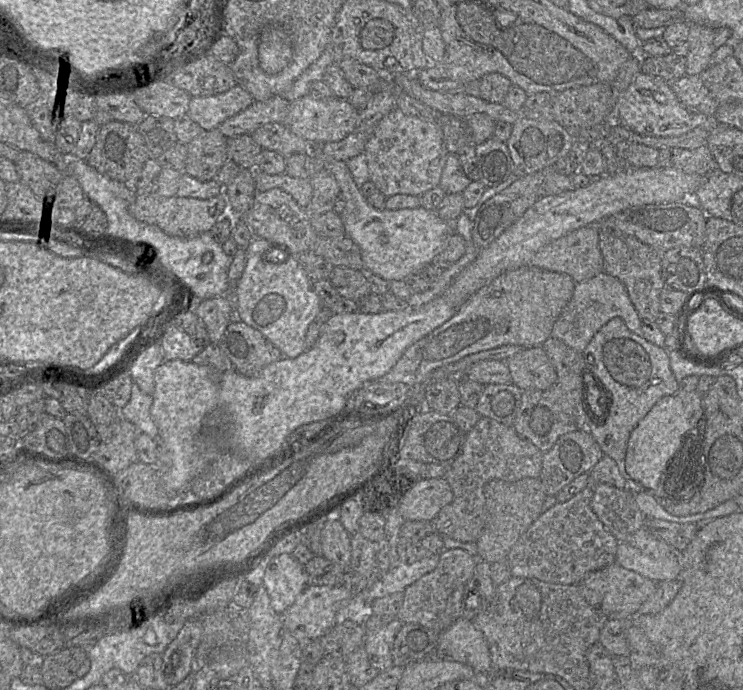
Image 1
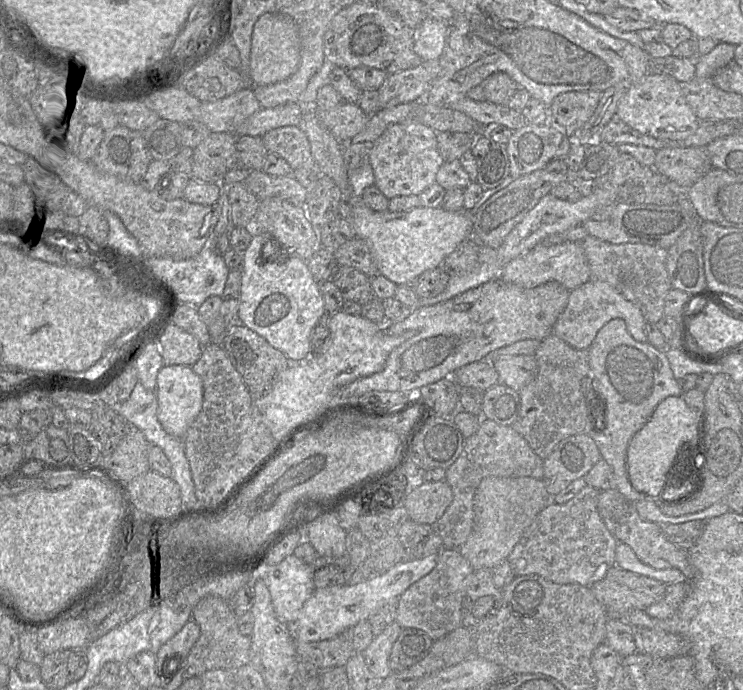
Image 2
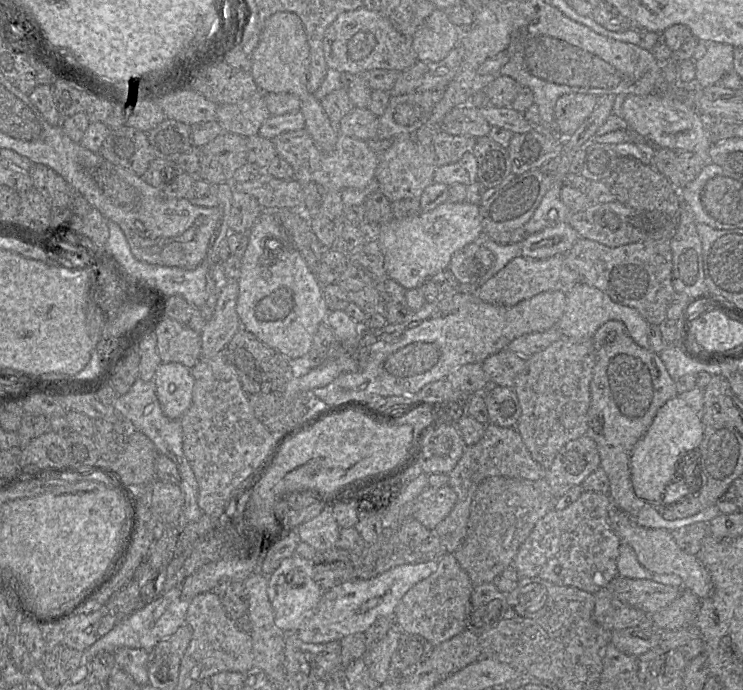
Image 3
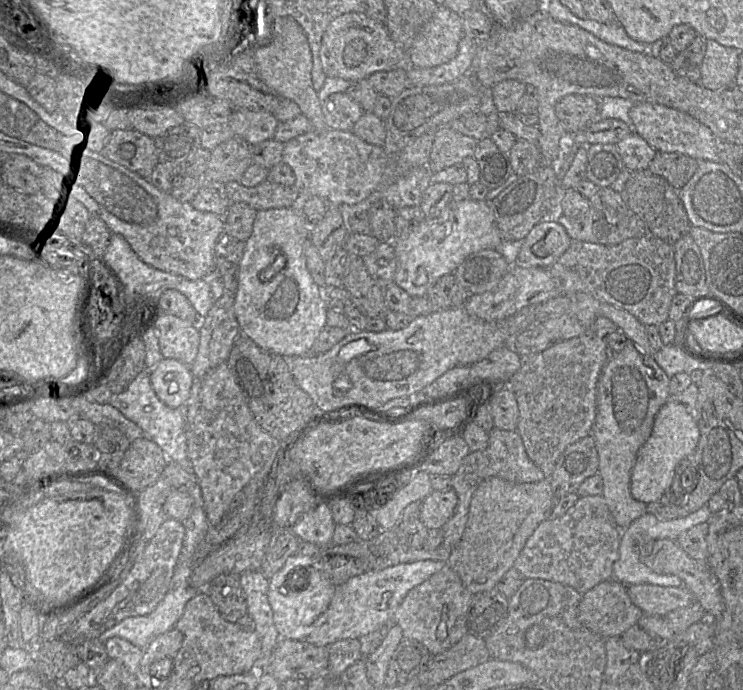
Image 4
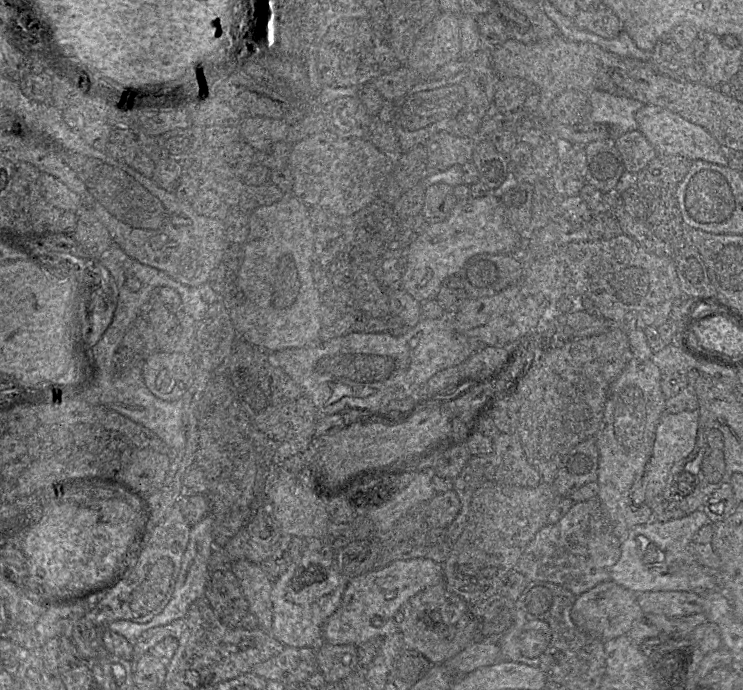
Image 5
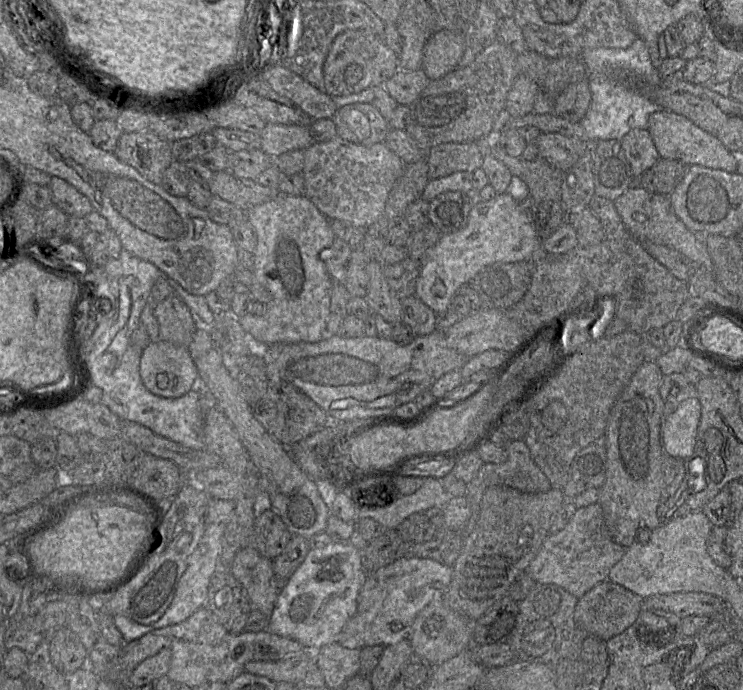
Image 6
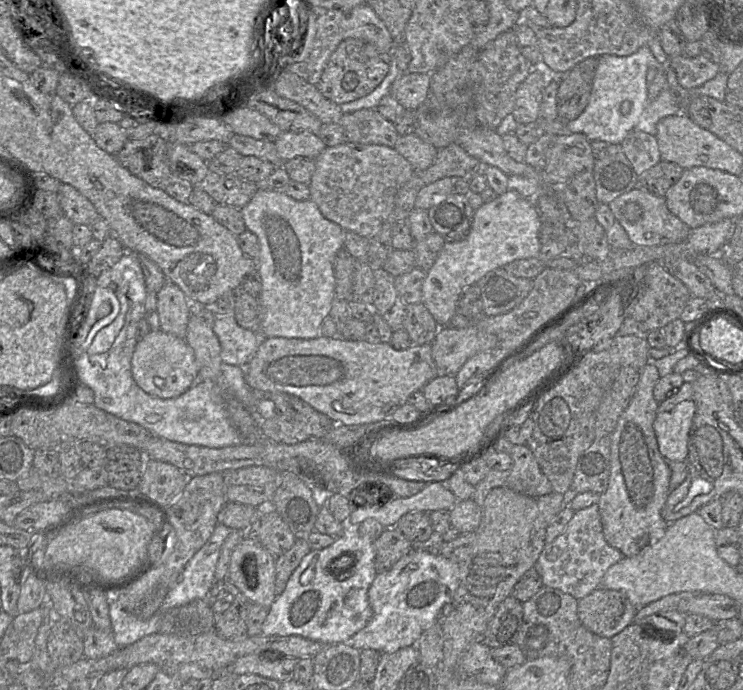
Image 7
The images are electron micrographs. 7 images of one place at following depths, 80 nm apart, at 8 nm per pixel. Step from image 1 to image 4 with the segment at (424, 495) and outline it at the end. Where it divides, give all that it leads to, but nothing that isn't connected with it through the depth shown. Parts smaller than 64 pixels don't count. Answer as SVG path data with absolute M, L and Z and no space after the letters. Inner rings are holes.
M453 489L433 490L422 500L419 519L428 529L442 528L454 514L457 504L458 497Z

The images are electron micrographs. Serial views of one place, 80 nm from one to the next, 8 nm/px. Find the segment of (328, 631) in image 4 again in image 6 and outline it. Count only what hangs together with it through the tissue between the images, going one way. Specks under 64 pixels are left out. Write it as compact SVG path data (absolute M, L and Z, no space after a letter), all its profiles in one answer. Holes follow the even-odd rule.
M399 558L390 564L368 574L358 595L356 613L346 622L338 635L337 643L349 649L367 646L389 646L409 638L411 626L418 615L433 600L441 600L452 578L452 566L441 564L429 558Z

